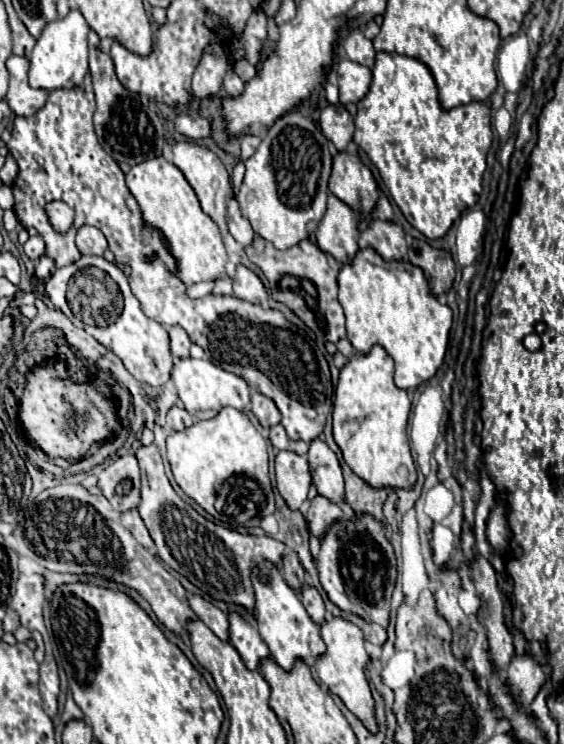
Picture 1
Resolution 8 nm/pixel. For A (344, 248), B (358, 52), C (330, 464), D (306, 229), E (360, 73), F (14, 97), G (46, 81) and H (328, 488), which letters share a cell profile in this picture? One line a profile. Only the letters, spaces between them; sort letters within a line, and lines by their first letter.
A
B
C H
D
E
F
G

